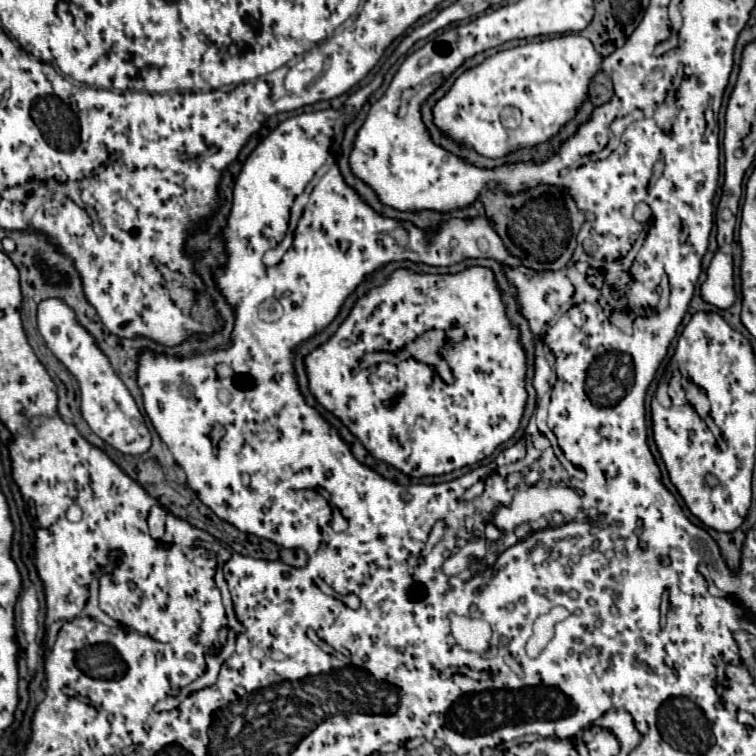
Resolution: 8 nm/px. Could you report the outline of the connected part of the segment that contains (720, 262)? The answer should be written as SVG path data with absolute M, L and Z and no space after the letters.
M717 250L709 268L707 280L701 284L703 302L715 306L717 310L727 310L735 302L733 288L733 258L723 250Z

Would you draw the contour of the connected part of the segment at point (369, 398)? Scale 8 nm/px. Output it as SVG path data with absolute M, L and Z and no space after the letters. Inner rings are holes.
M469 268L465 272L459 272L455 276L431 276L431 274L413 274L413 272L407 272L407 270L397 270L389 276L389 280L371 290L367 296L359 298L357 304L353 306L351 314L347 316L347 320L339 326L339 330L335 332L333 338L329 338L329 342L325 342L323 346L319 346L315 352L311 352L307 358L305 358L305 366L307 366L307 374L309 374L309 388L311 392L315 394L315 398L319 400L319 404L325 410L333 412L339 420L343 420L347 424L347 428L359 438L360 443L367 449L370 454L373 454L377 460L383 460L395 468L399 468L401 472L409 474L409 476L417 476L422 478L426 476L437 476L437 474L447 474L447 472L453 472L457 468L463 468L463 466L469 466L469 464L475 464L479 460L483 460L485 456L493 454L493 450L503 444L505 440L509 440L515 430L519 428L519 422L521 422L521 416L523 416L523 408L525 408L525 402L527 402L527 392L525 392L525 352L519 344L519 332L517 328L513 328L509 324L509 320L505 318L505 310L503 310L503 304L501 304L501 298L499 298L499 290L497 290L497 284L493 280L493 274L485 268ZM453 326L461 326L465 330L465 340L463 342L453 342L453 344L447 344L443 346L443 354L453 370L453 376L455 376L455 382L453 384L443 384L435 374L433 374L433 368L431 366L419 366L419 364L407 364L407 362L401 362L399 366L395 364L389 364L389 362L381 362L377 364L375 368L369 368L369 370L359 370L357 374L353 374L353 370L359 366L359 360L361 356L365 354L373 354L373 352L401 352L409 342L413 342L417 336L425 334L427 330L431 328L441 328L441 330L447 330L447 328L453 328Z

